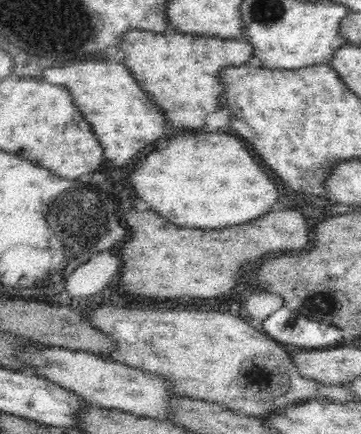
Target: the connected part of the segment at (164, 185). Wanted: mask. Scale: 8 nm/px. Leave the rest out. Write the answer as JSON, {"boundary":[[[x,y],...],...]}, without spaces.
{"boundary":[[[180,134],[168,140],[166,148],[158,148],[150,152],[138,168],[130,174],[130,184],[136,190],[138,198],[148,202],[152,210],[156,210],[162,218],[172,220],[184,228],[226,228],[234,224],[244,224],[258,216],[264,216],[278,198],[278,190],[274,182],[266,176],[262,166],[252,158],[250,150],[234,136],[228,134]]]}

